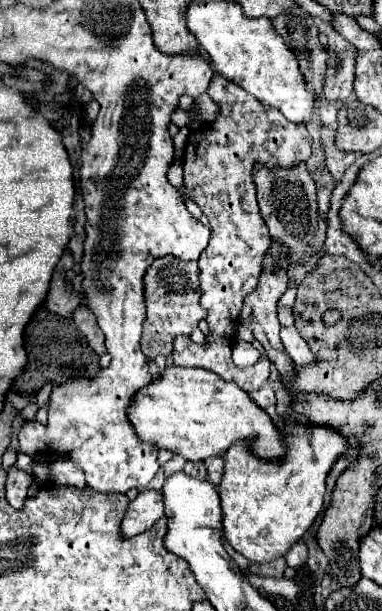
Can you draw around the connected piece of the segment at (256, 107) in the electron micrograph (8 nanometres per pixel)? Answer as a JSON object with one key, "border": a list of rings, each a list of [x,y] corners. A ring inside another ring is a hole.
{"border":[[[215,74],[209,88],[209,98],[217,98],[217,116],[209,126],[201,126],[191,132],[183,150],[185,194],[193,198],[211,224],[211,240],[205,252],[199,256],[199,282],[201,282],[201,306],[209,310],[207,322],[211,336],[207,346],[195,344],[187,336],[175,340],[175,364],[183,368],[213,370],[227,382],[235,382],[245,392],[261,388],[269,378],[270,364],[263,356],[249,368],[237,368],[231,362],[231,346],[241,314],[243,298],[255,290],[259,274],[263,270],[263,256],[267,252],[269,230],[257,212],[255,200],[255,164],[293,168],[311,156],[311,138],[305,124],[293,124],[271,106],[263,106],[255,96],[229,82],[221,74]]]}

